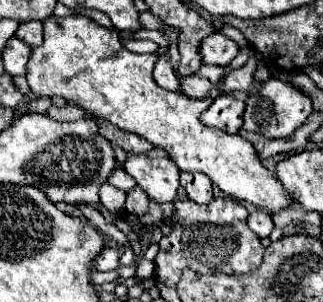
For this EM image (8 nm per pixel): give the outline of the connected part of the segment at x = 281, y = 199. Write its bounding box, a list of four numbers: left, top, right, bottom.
[27,16,295,214]

